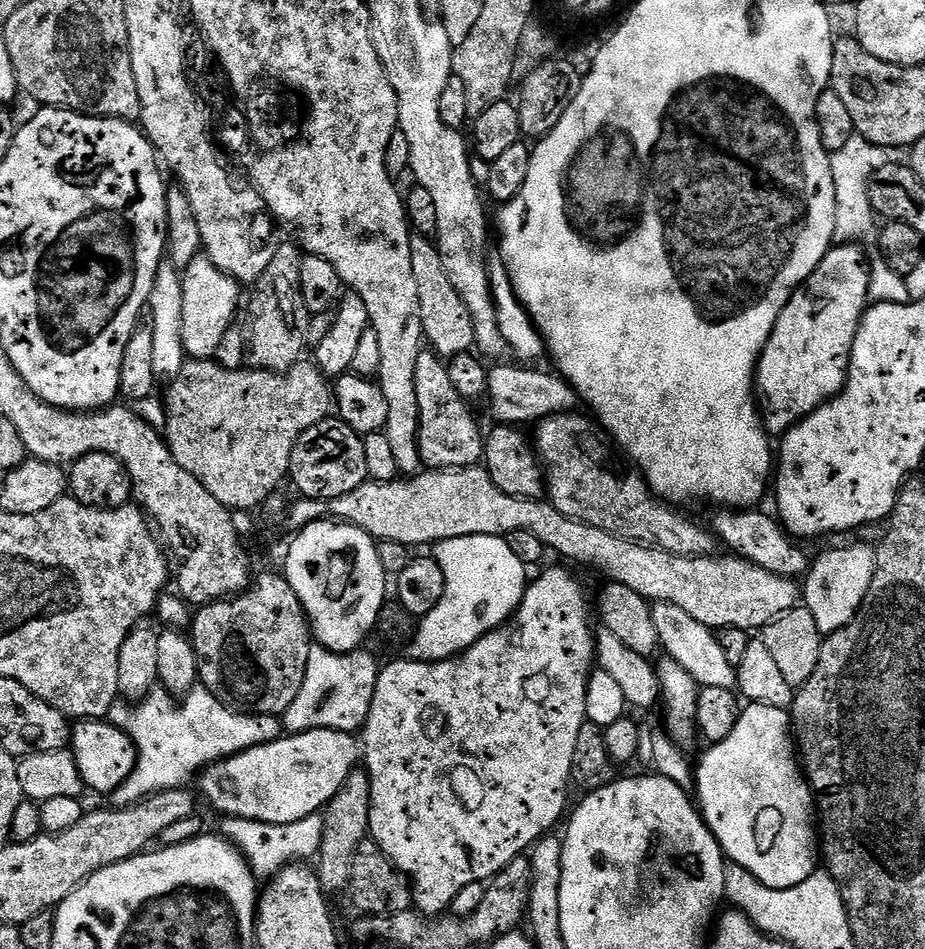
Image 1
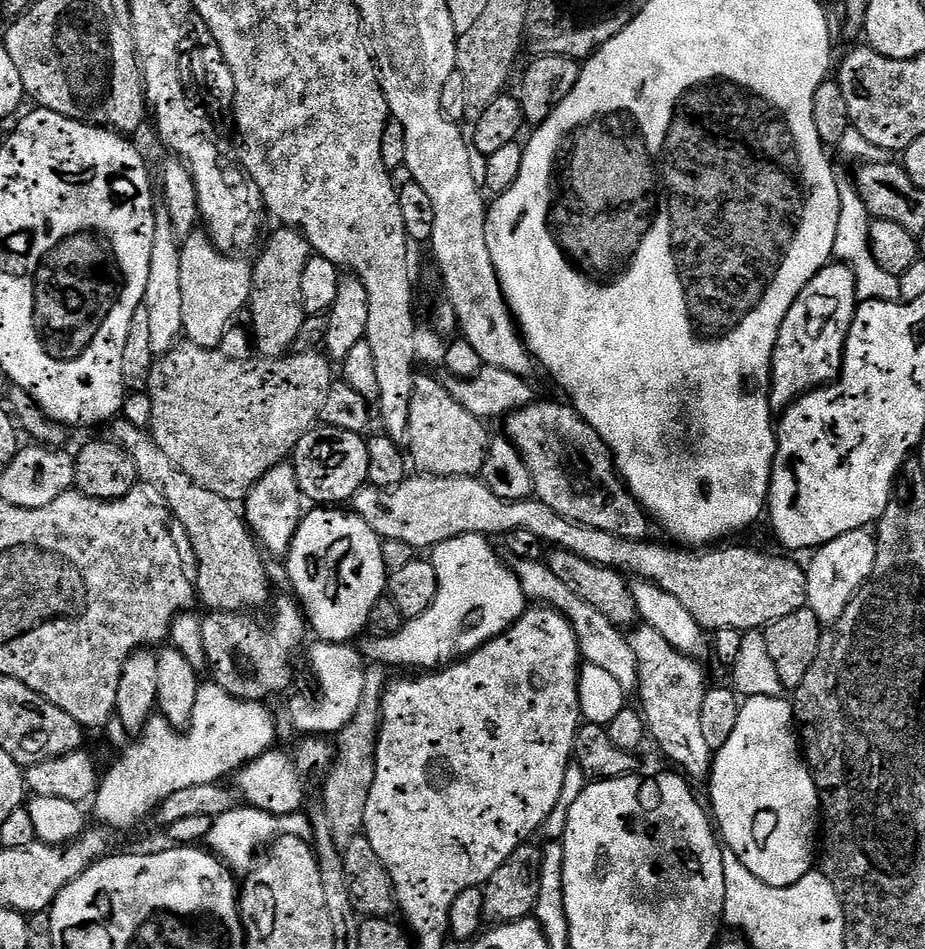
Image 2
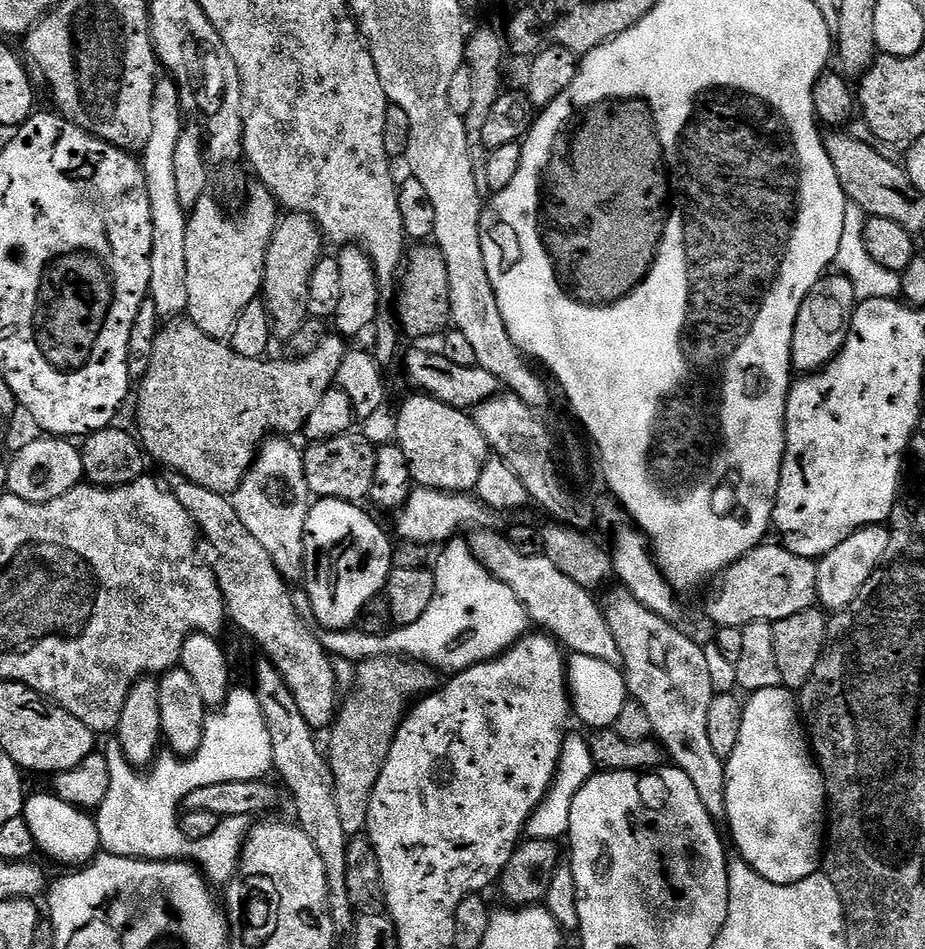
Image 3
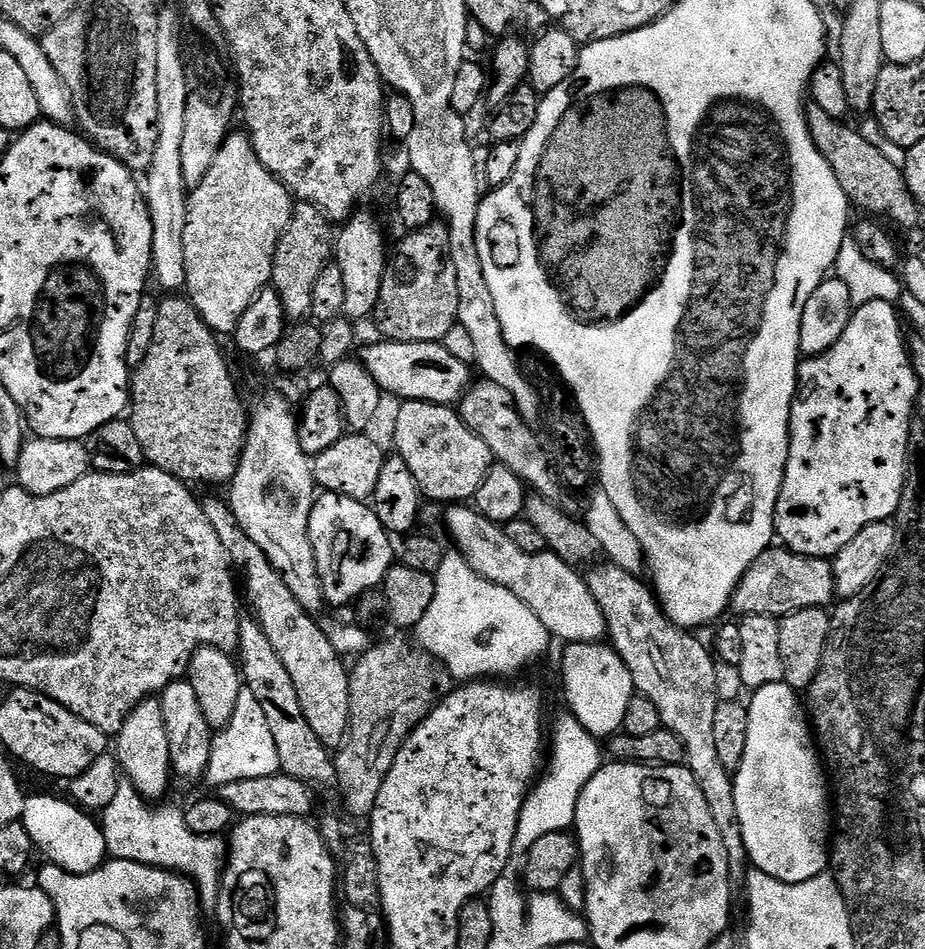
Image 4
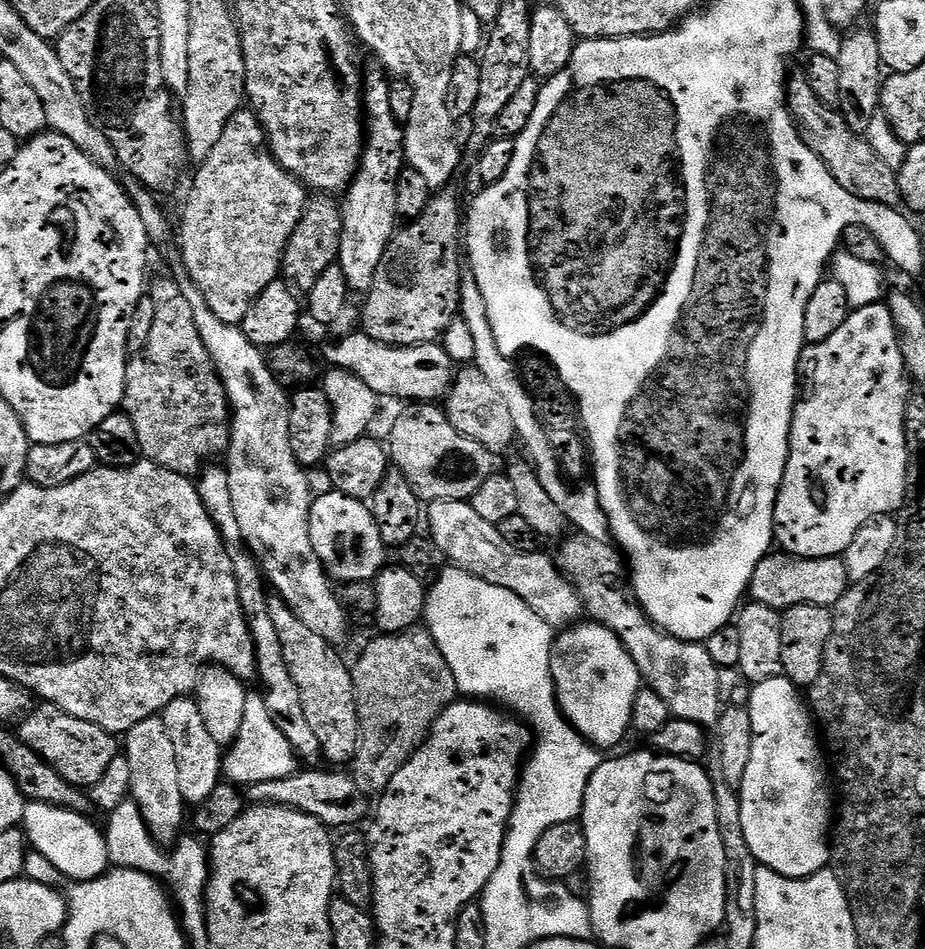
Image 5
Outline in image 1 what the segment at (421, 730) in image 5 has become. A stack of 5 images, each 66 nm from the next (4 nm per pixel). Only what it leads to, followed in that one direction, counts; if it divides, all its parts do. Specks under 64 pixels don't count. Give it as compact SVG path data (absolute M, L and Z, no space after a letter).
M355 770L342 783L342 788L334 794L333 798L323 809L324 829L322 842L318 853L320 865L315 865L314 871L323 886L325 893L343 893L350 882L350 870L354 858L360 852L360 845L369 839L368 823L370 822L370 777L367 771Z

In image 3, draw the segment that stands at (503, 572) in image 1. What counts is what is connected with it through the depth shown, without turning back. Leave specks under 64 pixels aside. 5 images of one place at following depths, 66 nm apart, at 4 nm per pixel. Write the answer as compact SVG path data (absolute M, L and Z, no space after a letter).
M449 542L443 545L441 552L444 553L434 565L434 602L430 602L426 614L422 614L418 622L393 627L387 635L378 636L371 636L355 627L343 630L320 628L318 635L329 656L359 662L391 654L423 662L441 673L455 674L475 664L495 660L529 631L530 621L524 603L516 597L514 590L510 590L510 586L498 582L498 578L491 576L476 561L467 543Z

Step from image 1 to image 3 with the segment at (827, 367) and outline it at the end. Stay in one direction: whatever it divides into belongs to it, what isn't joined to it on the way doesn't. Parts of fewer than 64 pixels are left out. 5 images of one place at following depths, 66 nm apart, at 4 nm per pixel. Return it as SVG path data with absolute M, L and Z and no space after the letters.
M825 275L812 287L794 322L792 367L797 373L811 374L829 364L839 354L848 337L848 328L852 325L852 314L857 303L854 287L844 275Z

